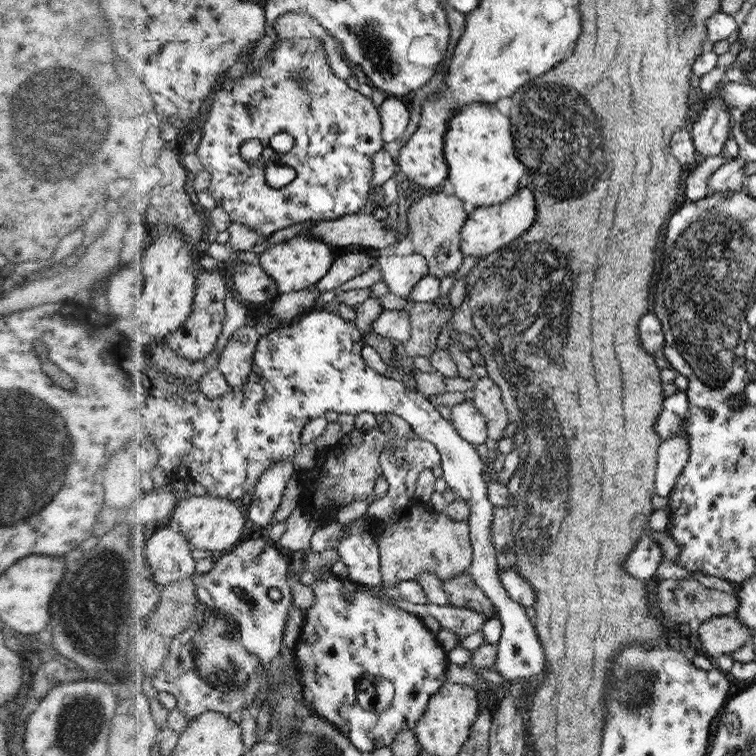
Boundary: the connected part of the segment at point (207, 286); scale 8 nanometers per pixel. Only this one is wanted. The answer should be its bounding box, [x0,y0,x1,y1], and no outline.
[167,269,228,362]

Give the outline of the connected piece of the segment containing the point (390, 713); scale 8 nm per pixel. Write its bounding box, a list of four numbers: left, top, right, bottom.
[296,573,446,755]

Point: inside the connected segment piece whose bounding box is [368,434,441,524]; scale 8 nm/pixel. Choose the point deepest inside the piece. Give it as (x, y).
(403, 460)

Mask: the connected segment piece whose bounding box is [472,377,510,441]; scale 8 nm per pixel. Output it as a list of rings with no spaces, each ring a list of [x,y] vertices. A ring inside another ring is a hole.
[[[476,377],[472,390],[474,406],[488,422],[488,437],[497,441],[504,438],[504,431],[510,420],[498,384],[490,377]]]

